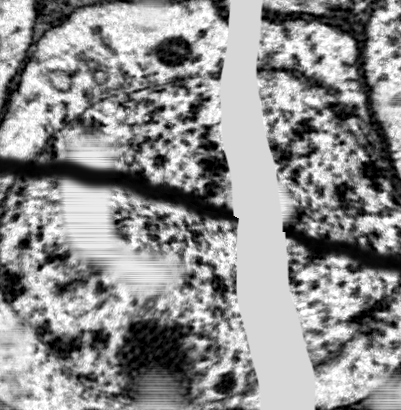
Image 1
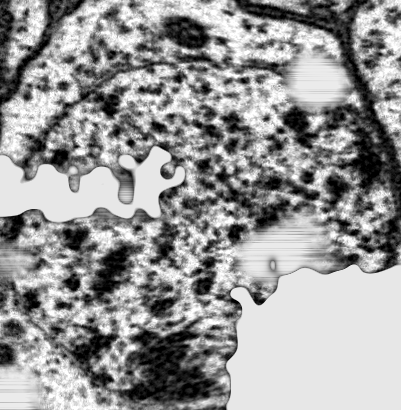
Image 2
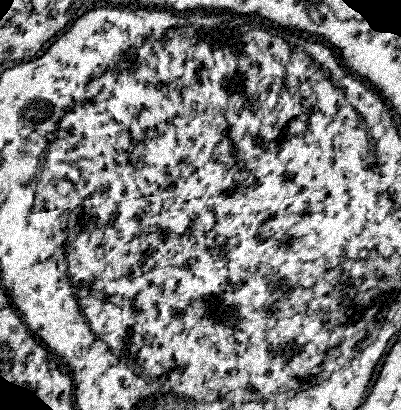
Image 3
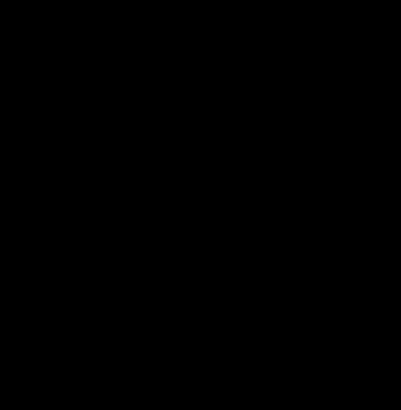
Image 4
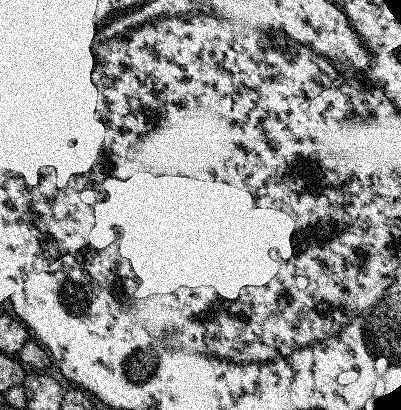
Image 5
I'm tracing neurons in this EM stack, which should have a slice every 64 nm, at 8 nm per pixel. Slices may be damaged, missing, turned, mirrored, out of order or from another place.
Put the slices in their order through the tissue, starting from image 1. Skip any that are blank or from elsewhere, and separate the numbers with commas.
1, 2, 3, 5

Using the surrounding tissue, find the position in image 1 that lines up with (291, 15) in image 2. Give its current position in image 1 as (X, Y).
(308, 14)

